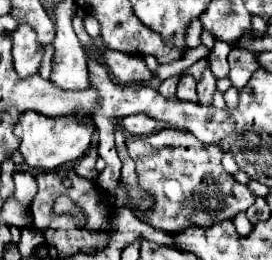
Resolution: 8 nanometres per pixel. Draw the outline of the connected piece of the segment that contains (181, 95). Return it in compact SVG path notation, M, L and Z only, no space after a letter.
M182 75L182 81L177 86L176 96L180 100L198 102L198 96L196 92L197 81L193 77L186 77Z

